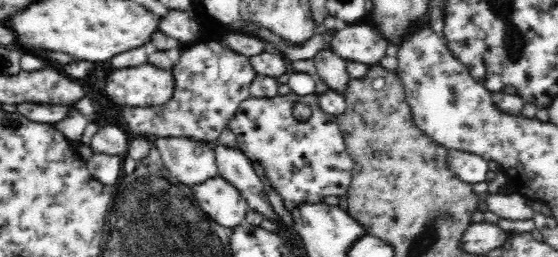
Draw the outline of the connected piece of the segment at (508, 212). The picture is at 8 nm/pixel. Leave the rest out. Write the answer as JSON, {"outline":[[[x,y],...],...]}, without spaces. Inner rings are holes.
{"outline":[[[516,191],[506,195],[486,192],[483,194],[483,197],[489,210],[496,213],[499,218],[530,220],[534,214],[536,214],[536,212],[526,204],[527,198],[523,195],[519,195]]]}

